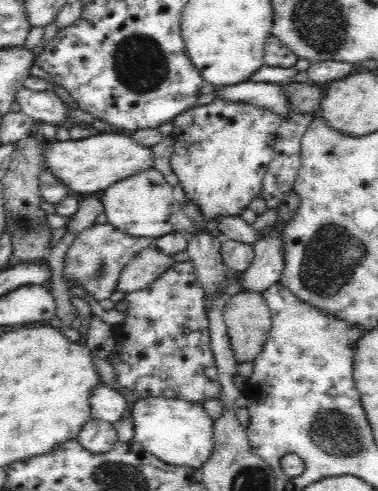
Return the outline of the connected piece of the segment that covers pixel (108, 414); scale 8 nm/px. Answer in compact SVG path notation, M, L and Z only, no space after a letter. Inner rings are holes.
M98 382L88 392L88 404L91 418L114 423L120 419L120 414L127 408L128 402L118 390Z

